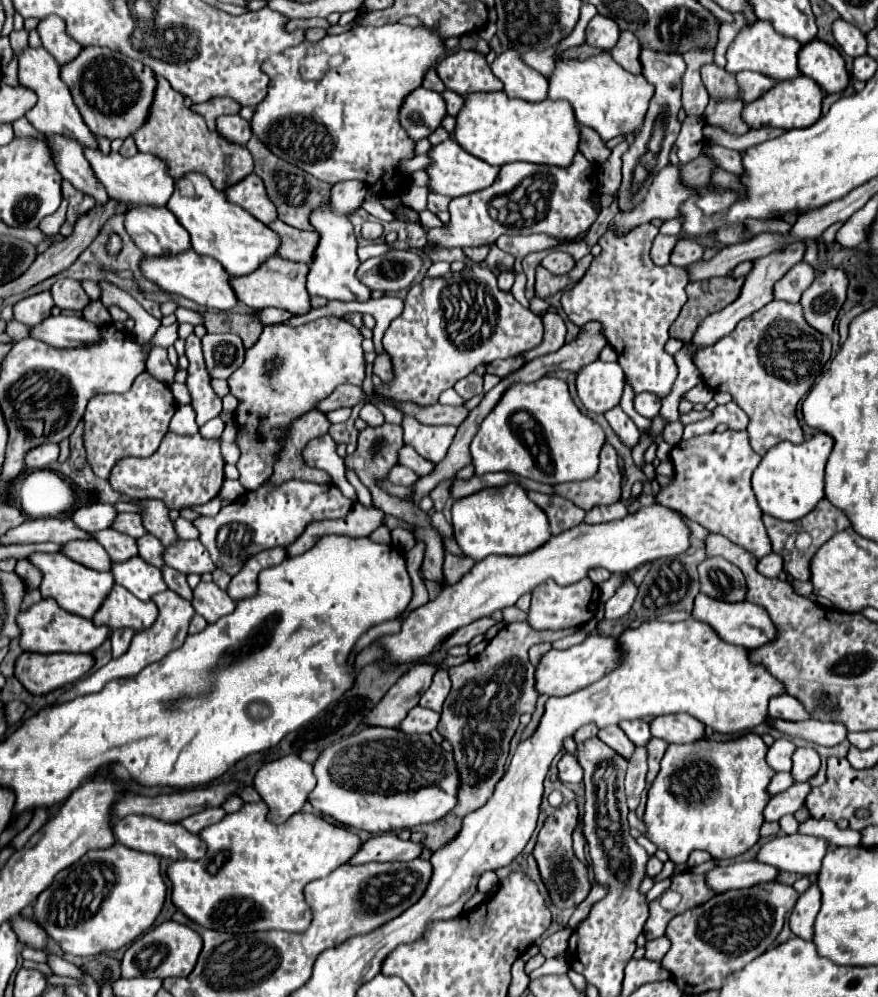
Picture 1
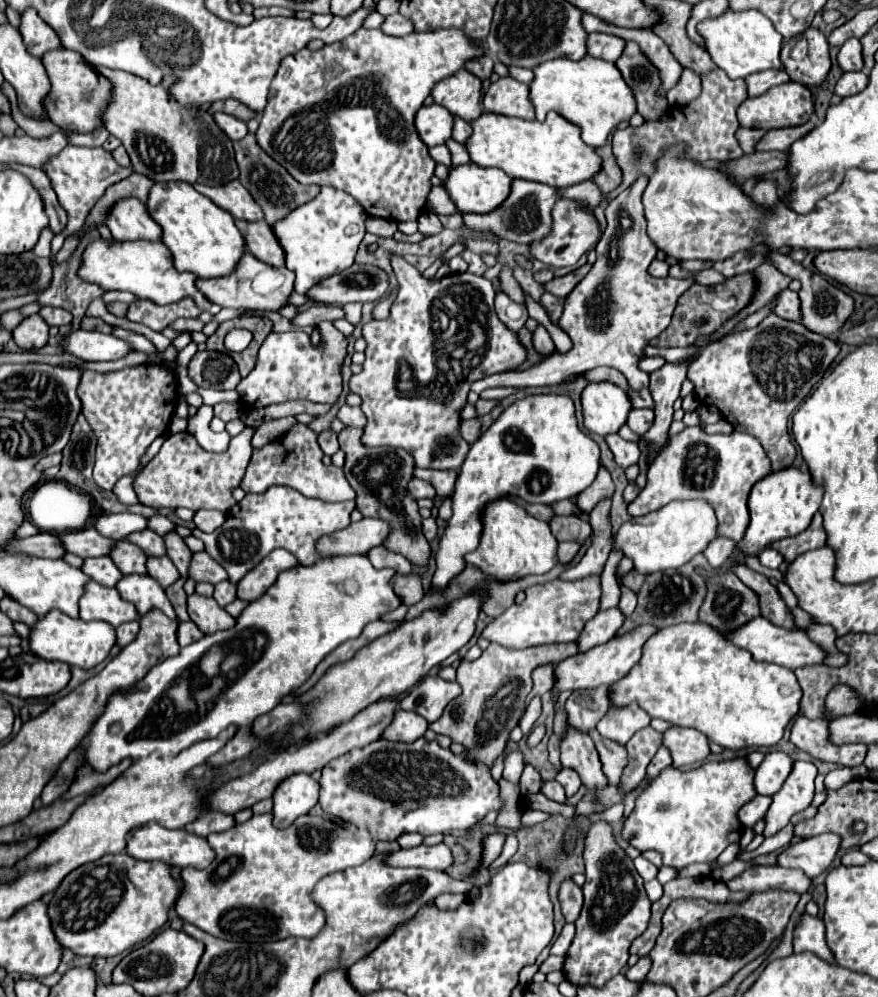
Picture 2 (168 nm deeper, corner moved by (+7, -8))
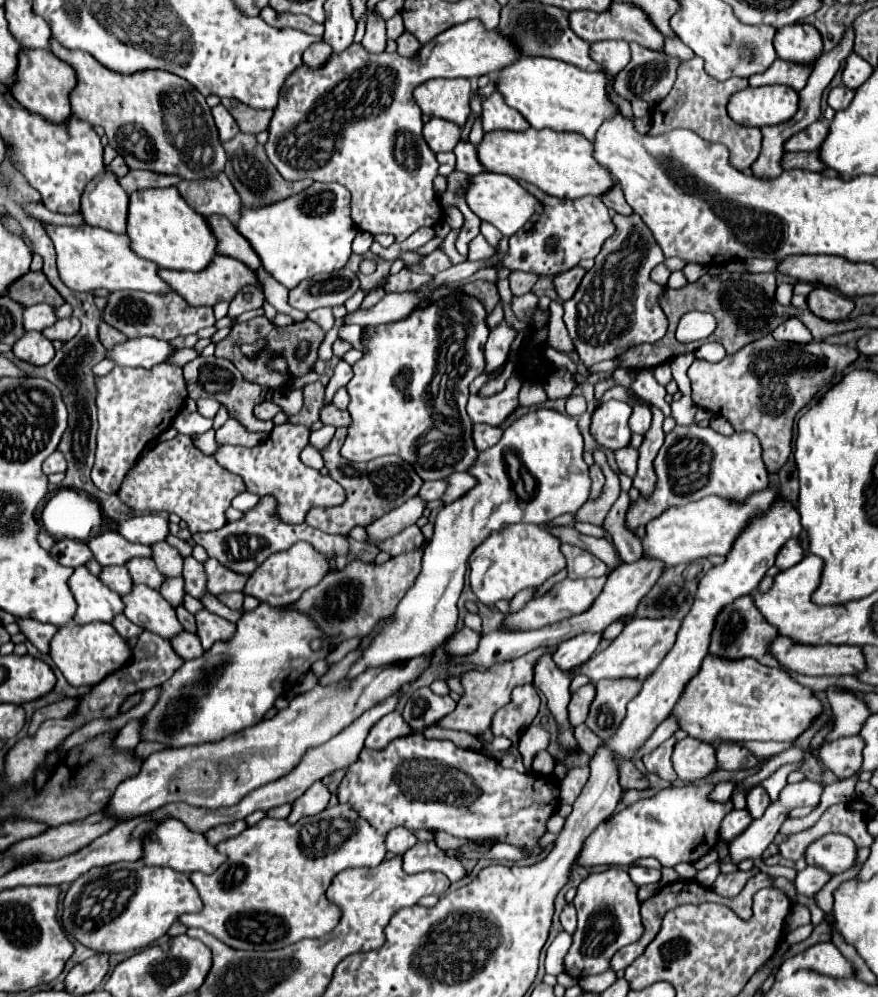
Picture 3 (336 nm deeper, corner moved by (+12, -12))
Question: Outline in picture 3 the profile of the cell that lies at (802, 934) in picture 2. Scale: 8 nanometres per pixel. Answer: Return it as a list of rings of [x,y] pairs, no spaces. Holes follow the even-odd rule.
[[[819,943],[813,945],[809,949],[805,949],[803,953],[787,959],[779,971],[775,973],[775,979],[783,979],[787,975],[793,975],[801,969],[809,969],[809,971],[817,971],[821,975],[827,977],[835,977],[835,979],[845,979],[845,977],[853,977],[855,975],[855,967],[851,965],[849,959],[843,957],[843,953],[831,945],[831,943]]]

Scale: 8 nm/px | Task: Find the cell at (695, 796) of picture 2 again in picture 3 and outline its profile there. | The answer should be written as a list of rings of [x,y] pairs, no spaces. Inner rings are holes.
[[[685,785],[659,791],[651,799],[637,801],[601,823],[583,843],[575,865],[633,865],[637,859],[655,857],[663,867],[675,867],[681,861],[695,863],[709,853],[719,839],[719,825],[733,809],[733,803],[711,803],[707,799],[711,785]]]

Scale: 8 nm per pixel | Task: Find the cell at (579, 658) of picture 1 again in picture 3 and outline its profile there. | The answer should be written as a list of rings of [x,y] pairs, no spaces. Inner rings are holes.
[[[635,617],[633,621],[629,621],[629,625],[623,627],[619,637],[605,651],[601,651],[599,655],[589,659],[581,667],[573,669],[573,673],[587,675],[593,683],[597,683],[599,679],[615,679],[615,677],[633,677],[633,679],[645,681],[657,669],[657,665],[663,661],[665,653],[673,647],[679,627],[681,627],[681,621],[677,621],[673,617],[667,617],[667,619]]]

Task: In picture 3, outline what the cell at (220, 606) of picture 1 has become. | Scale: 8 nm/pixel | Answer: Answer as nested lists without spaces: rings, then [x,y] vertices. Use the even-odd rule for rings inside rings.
[[[207,609],[199,611],[195,617],[197,617],[197,635],[199,635],[205,651],[209,651],[213,643],[229,641],[235,635],[235,623],[231,623],[215,613],[209,613]]]

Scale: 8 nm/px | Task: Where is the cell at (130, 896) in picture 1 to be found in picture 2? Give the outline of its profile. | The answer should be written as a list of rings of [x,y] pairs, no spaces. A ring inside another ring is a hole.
[[[122,851],[68,873],[48,903],[48,917],[64,949],[70,949],[74,955],[114,957],[158,931],[168,921],[168,909],[178,893],[170,865],[138,861]]]

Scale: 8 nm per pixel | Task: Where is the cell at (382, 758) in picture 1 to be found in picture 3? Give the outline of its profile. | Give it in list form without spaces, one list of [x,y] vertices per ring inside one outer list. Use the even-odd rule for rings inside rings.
[[[411,733],[393,739],[387,749],[363,749],[359,761],[347,767],[347,775],[339,785],[339,801],[351,803],[359,817],[367,819],[383,835],[395,827],[407,827],[409,831],[443,829],[477,845],[509,843],[523,849],[527,857],[533,857],[543,853],[539,839],[547,833],[545,825],[559,807],[559,785],[551,775],[505,769],[497,759],[479,751],[457,747],[451,741],[427,739],[423,733]]]

